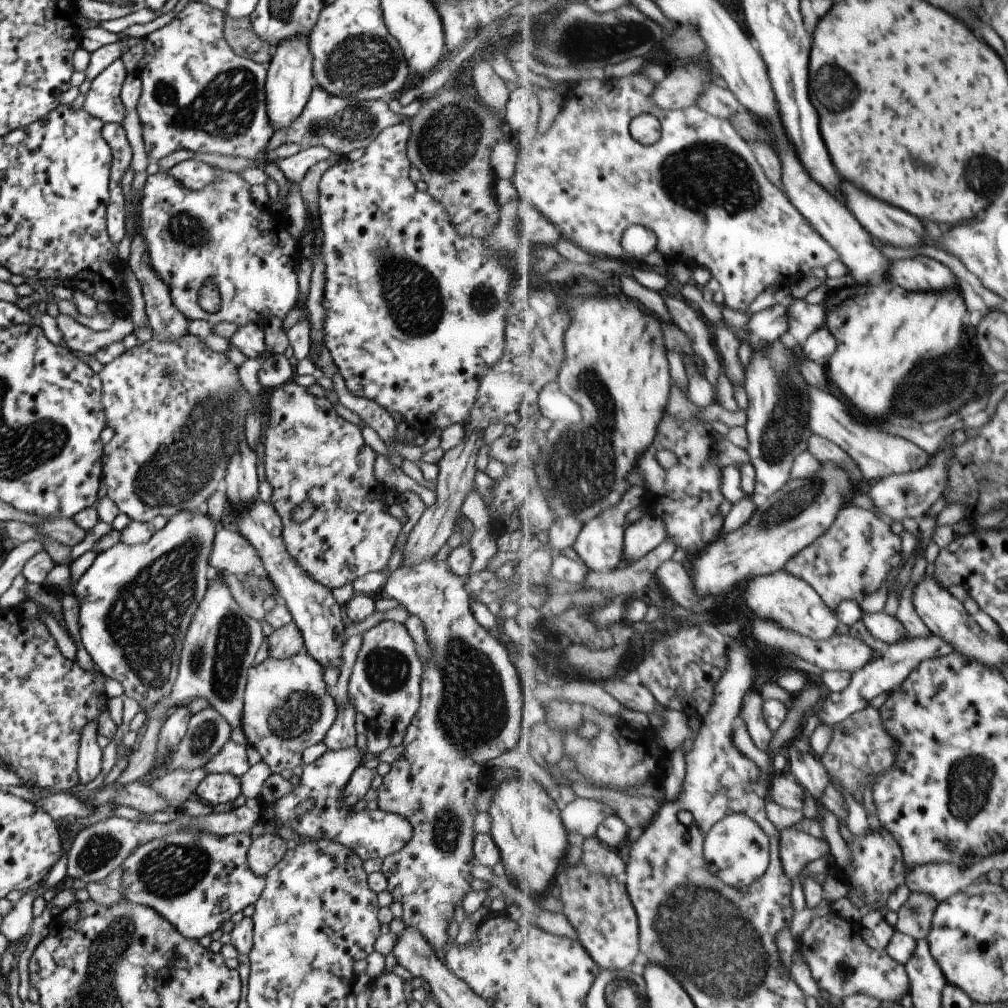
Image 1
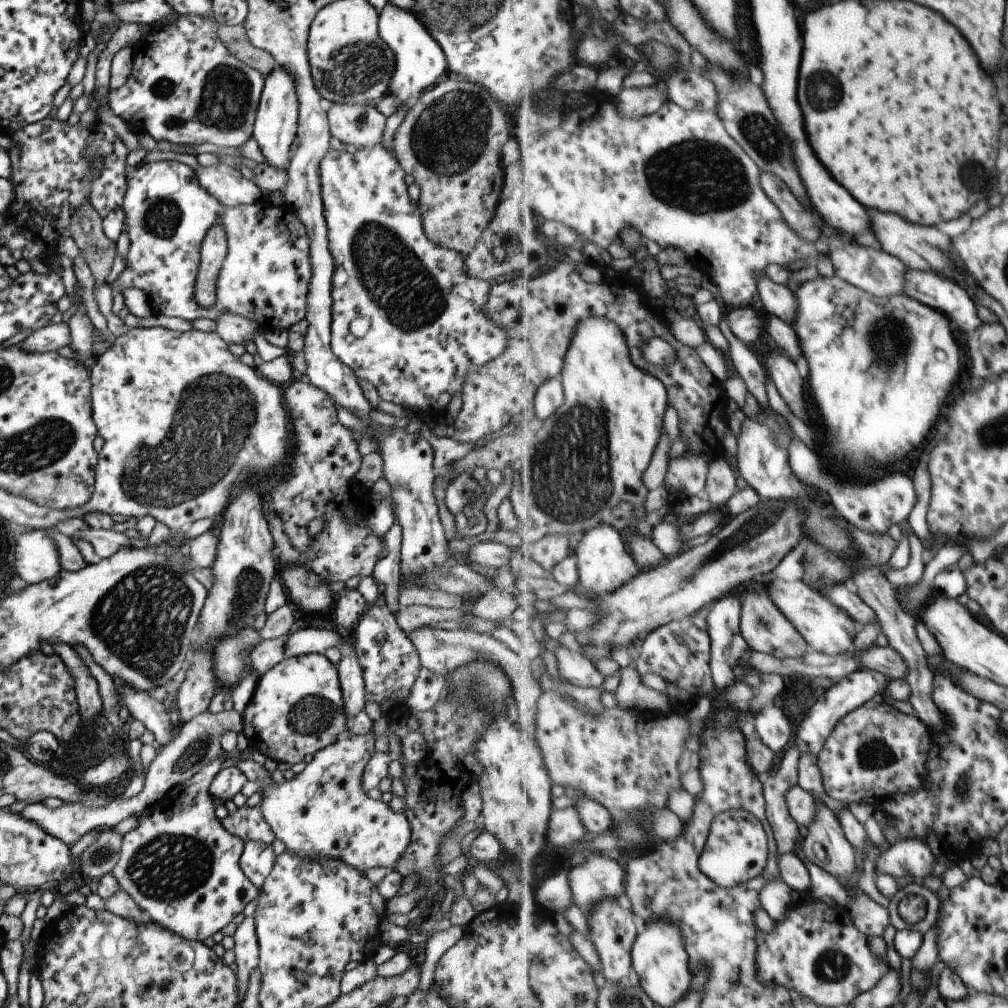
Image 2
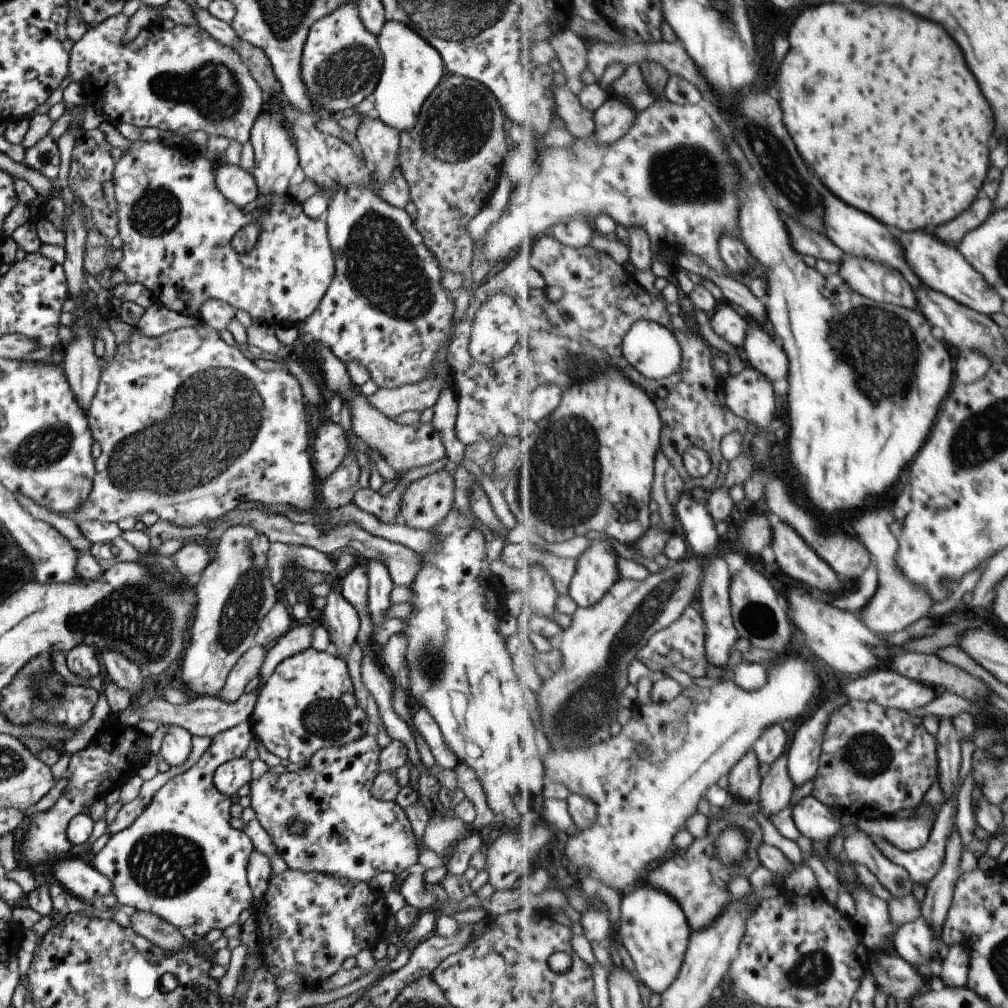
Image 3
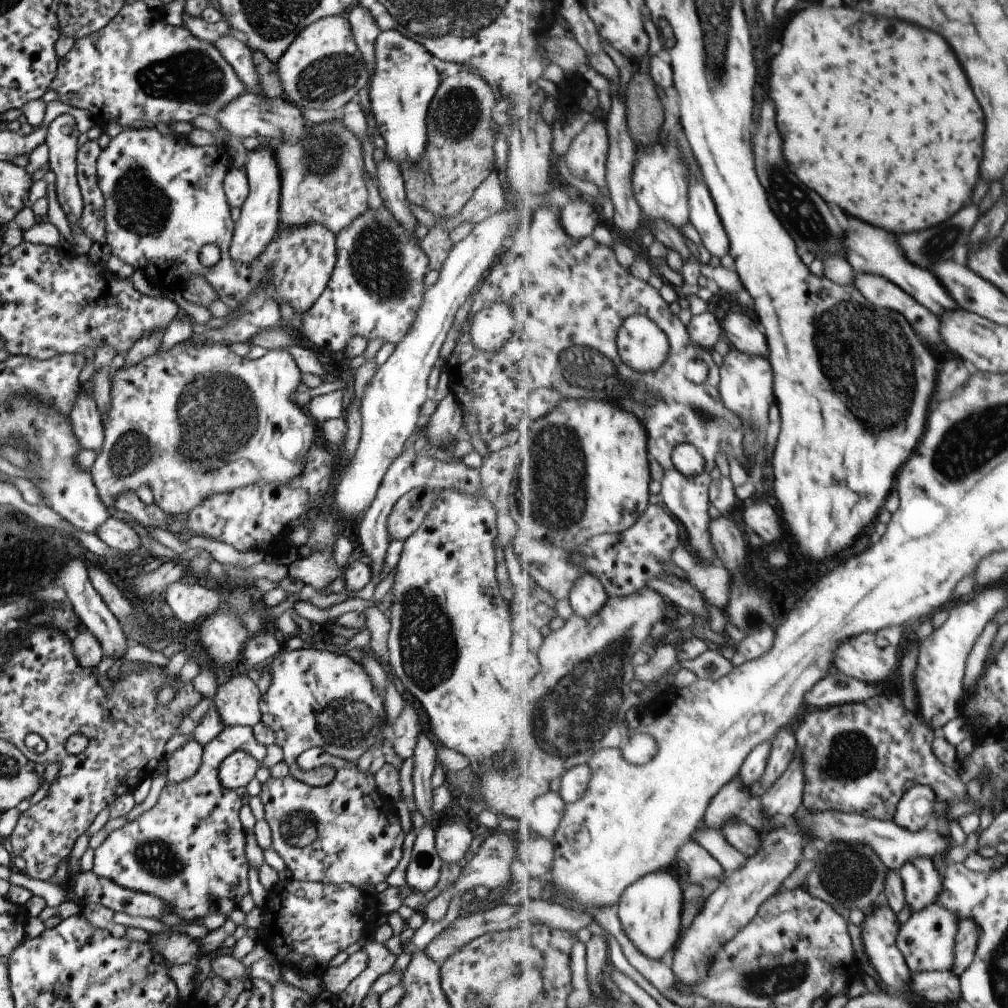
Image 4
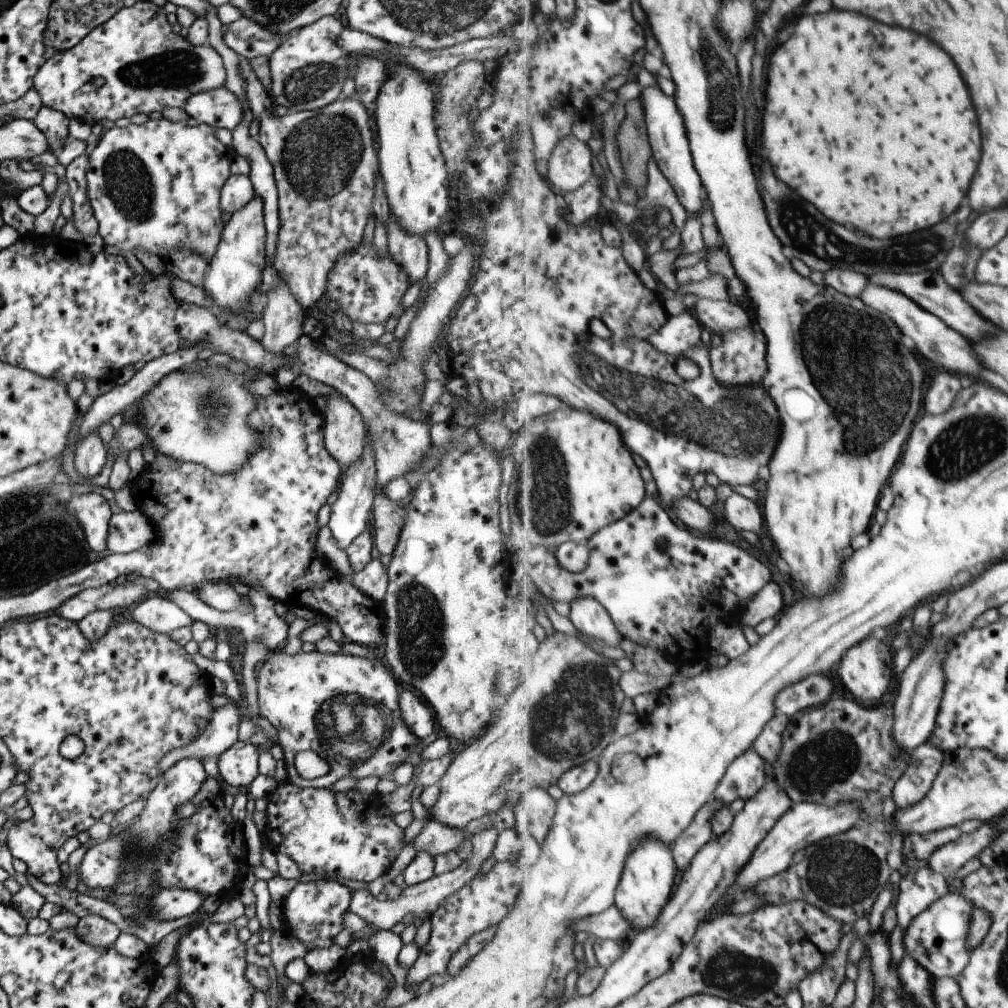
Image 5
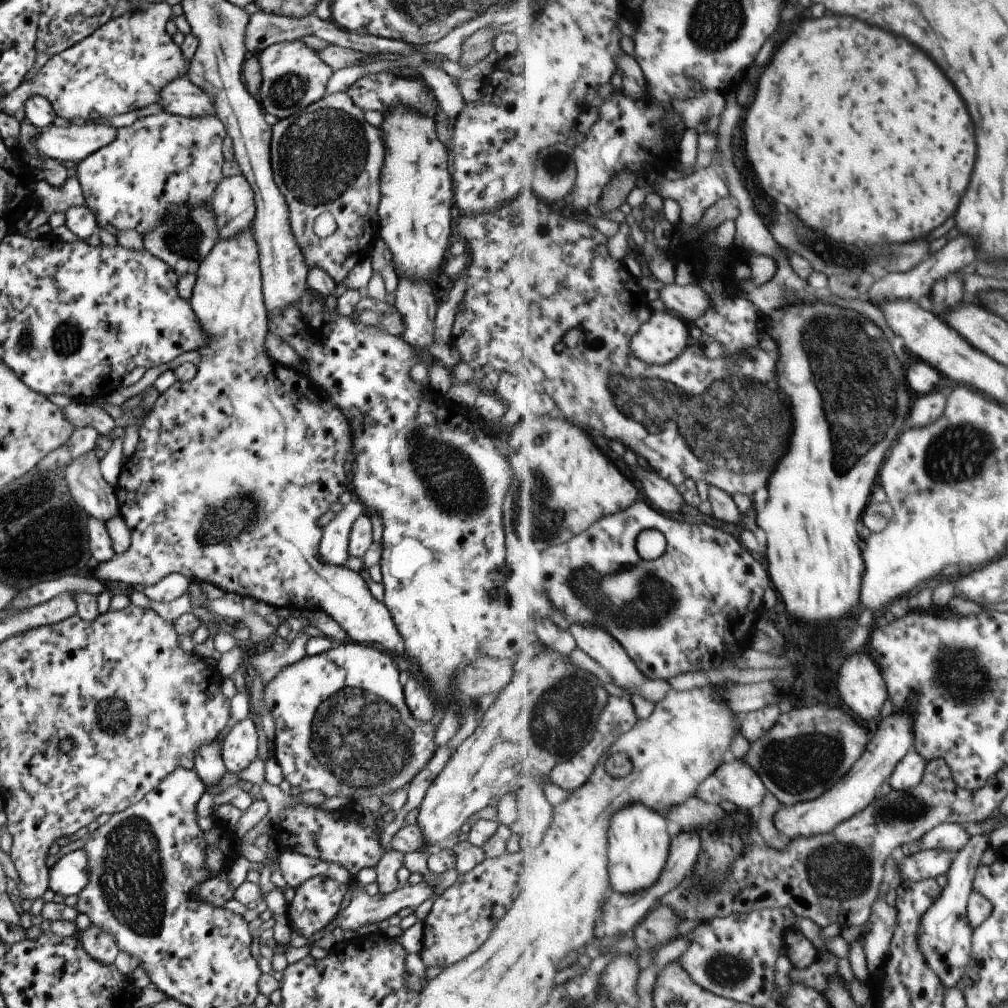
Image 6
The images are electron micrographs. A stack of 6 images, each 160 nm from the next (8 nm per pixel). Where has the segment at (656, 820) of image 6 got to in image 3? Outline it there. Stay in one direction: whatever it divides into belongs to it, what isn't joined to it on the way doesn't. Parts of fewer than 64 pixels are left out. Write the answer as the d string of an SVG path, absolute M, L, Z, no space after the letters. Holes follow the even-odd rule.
M653 887L635 888L631 893L621 896L620 920L616 928L616 937L621 945L629 952L640 980L652 991L659 995L667 992L680 974L684 960L688 954L689 943L693 930L690 927L685 911L667 892Z

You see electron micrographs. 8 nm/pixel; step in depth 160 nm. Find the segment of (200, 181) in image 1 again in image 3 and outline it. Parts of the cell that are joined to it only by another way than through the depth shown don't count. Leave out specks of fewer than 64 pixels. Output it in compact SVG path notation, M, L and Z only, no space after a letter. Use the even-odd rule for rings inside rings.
M225 163L217 166L213 180L221 196L237 208L242 209L258 198L254 178L239 165Z

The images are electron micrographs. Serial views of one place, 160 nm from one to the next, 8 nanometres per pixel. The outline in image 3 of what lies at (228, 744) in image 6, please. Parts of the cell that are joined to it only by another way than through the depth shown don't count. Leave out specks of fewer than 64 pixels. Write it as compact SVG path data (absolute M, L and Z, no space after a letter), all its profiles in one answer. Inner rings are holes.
M237 757L220 764L213 773L213 786L225 796L236 797L236 792L251 779L250 761Z

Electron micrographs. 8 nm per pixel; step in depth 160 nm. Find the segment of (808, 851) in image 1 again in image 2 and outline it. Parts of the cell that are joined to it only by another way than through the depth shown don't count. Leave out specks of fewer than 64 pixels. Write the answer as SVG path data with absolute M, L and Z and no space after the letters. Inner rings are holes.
M797 745L791 746L779 758L776 773L763 778L767 818L773 828L780 854L795 853L803 841L801 828L793 820L787 805L787 794L799 784L799 758L799 748Z

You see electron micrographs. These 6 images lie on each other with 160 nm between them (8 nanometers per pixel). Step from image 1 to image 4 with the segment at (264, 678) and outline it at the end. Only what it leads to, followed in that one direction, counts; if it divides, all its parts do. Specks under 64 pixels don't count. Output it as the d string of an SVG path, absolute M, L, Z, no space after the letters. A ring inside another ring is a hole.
M309 644L296 650L281 648L273 656L267 670L270 672L270 683L267 690L259 697L260 721L273 730L274 743L281 748L282 761L287 764L288 774L295 780L304 782L310 787L323 784L323 778L313 776L313 772L303 772L296 763L297 756L311 747L319 747L334 757L355 763L365 749L375 741L381 742L382 738L387 736L381 732L381 728L386 725L382 707L383 695L378 695L374 691L363 667L347 655L332 653L325 649L318 650Z

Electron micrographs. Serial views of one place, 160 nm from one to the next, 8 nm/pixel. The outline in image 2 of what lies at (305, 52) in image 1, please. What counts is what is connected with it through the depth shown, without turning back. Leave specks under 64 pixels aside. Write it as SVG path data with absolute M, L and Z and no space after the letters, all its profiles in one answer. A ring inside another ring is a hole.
M275 66L269 76L264 78L260 93L260 100L254 117L251 138L255 140L261 150L261 155L268 166L285 169L291 160L291 144L296 137L297 96L293 78Z

